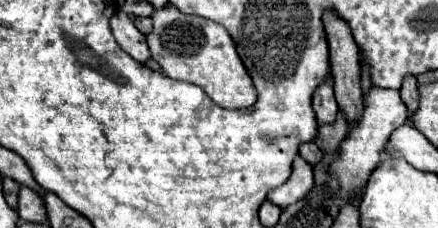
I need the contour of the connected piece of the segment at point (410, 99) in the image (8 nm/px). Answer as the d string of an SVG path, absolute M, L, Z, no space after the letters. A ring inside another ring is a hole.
M405 76L405 78L403 78L403 84L401 84L401 98L403 98L405 106L409 108L409 112L417 110L419 94L417 94L417 80L415 80L415 76Z

